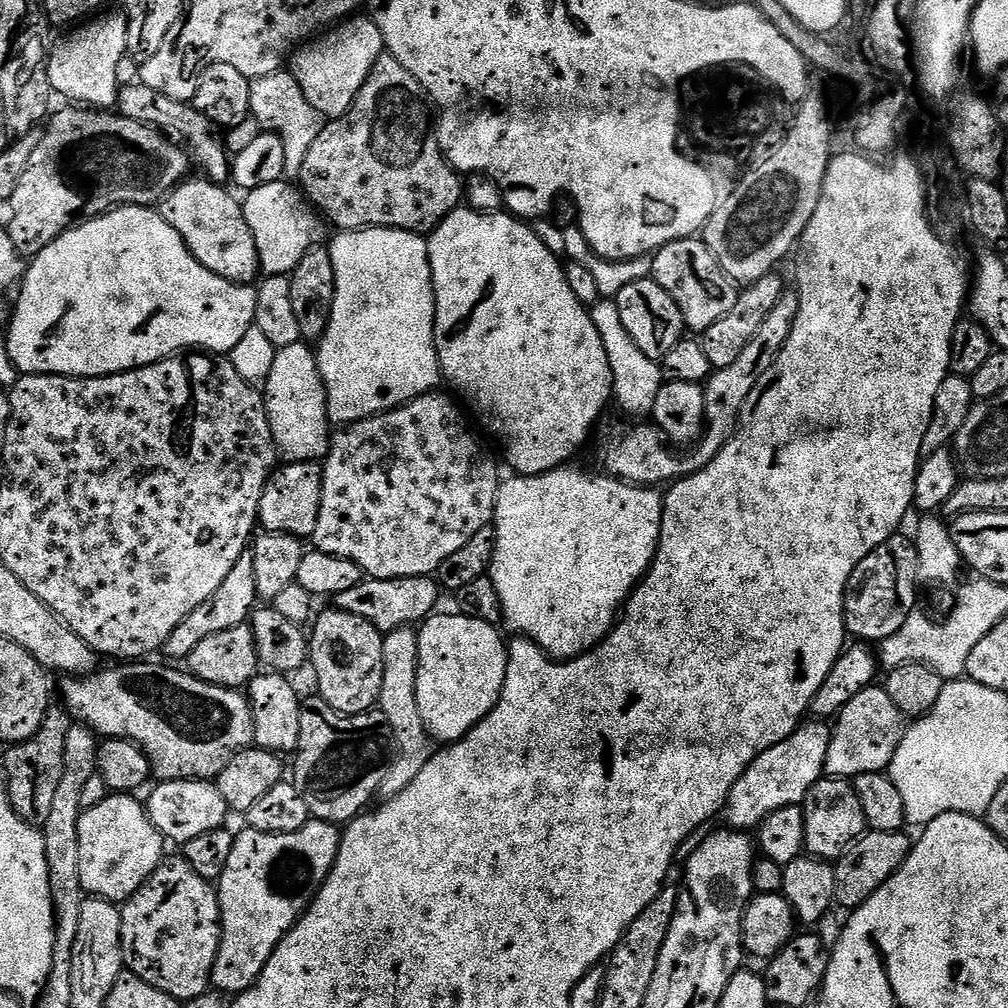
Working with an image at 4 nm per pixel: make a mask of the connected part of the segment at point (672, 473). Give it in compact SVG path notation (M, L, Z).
M785 290L782 298L778 298L778 306L774 306L773 312L766 317L766 322L762 322L758 334L754 334L750 346L742 350L741 356L732 365L715 369L708 377L703 385L704 430L702 438L695 441L694 446L684 451L664 448L666 437L652 422L636 422L633 423L636 424L633 428L628 424L612 424L605 430L604 445L600 448L600 456L604 459L603 471L609 476L627 480L629 484L668 486L710 466L710 462L714 462L717 454L730 442L730 438L734 438L736 428L740 425L742 406L746 406L750 390L758 386L758 378L762 378L762 374L774 366L782 346L786 346L786 338L790 338L790 330L794 330L794 318L798 318L799 305L800 293Z

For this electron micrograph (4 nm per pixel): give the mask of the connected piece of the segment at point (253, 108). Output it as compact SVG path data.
M281 70L252 80L250 115L260 123L261 129L274 132L282 138L286 146L285 177L299 177L302 162L310 151L310 146L314 146L314 138L318 138L320 133L322 117L314 110L314 106L310 106L310 102L306 102L306 94L302 94L302 86L298 86L291 71Z

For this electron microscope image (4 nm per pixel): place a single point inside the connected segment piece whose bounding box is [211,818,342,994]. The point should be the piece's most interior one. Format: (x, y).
(270, 880)

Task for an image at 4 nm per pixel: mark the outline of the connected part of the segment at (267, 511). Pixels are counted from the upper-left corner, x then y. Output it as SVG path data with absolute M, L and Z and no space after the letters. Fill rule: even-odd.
M294 460L277 467L268 479L268 485L262 490L259 527L265 532L310 538L314 534L314 526L318 526L323 481L323 467L310 460Z

